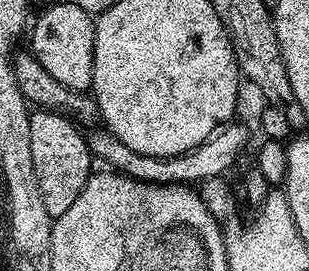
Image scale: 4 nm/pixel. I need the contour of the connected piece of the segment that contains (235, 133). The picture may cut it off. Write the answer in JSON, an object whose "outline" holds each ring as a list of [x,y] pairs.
{"outline":[[[229,122],[221,124],[215,132],[210,134],[197,148],[191,148],[177,156],[151,156],[150,154],[138,154],[126,146],[113,132],[99,130],[93,136],[87,137],[88,148],[91,155],[97,161],[105,160],[109,169],[115,170],[123,175],[142,180],[147,184],[187,184],[189,186],[199,185],[205,180],[215,176],[224,176],[236,164],[236,159],[244,152],[248,144],[248,128],[244,124]]]}

